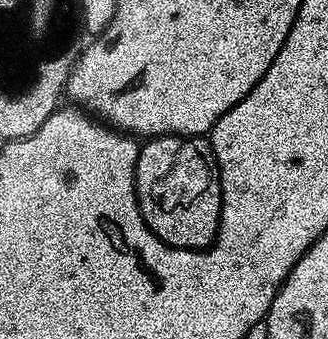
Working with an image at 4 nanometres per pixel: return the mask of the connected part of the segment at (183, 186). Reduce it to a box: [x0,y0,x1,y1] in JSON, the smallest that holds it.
[136,134,224,250]

